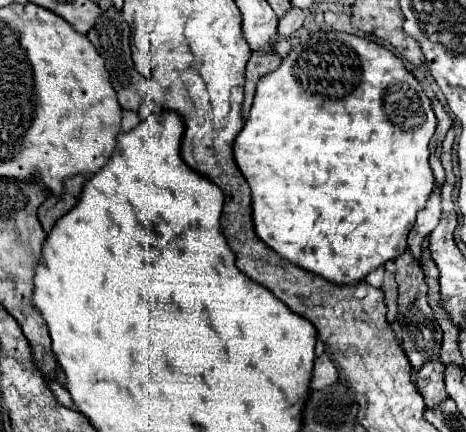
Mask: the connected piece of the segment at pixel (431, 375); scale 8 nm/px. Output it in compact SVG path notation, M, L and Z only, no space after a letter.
M429 362L423 364L421 370L411 370L411 380L415 388L421 392L425 398L425 404L429 408L434 408L435 404L441 404L441 400L449 398L445 392L445 384L441 378L441 372L445 372L445 366L441 362Z

